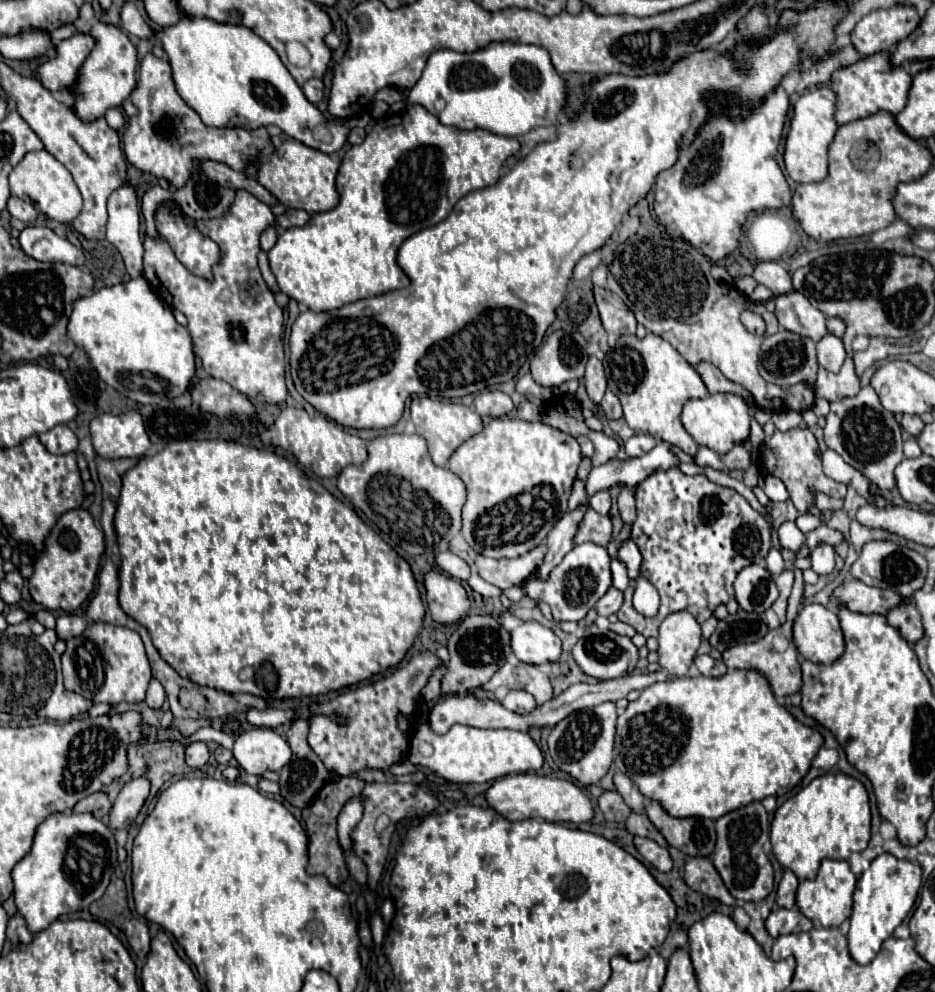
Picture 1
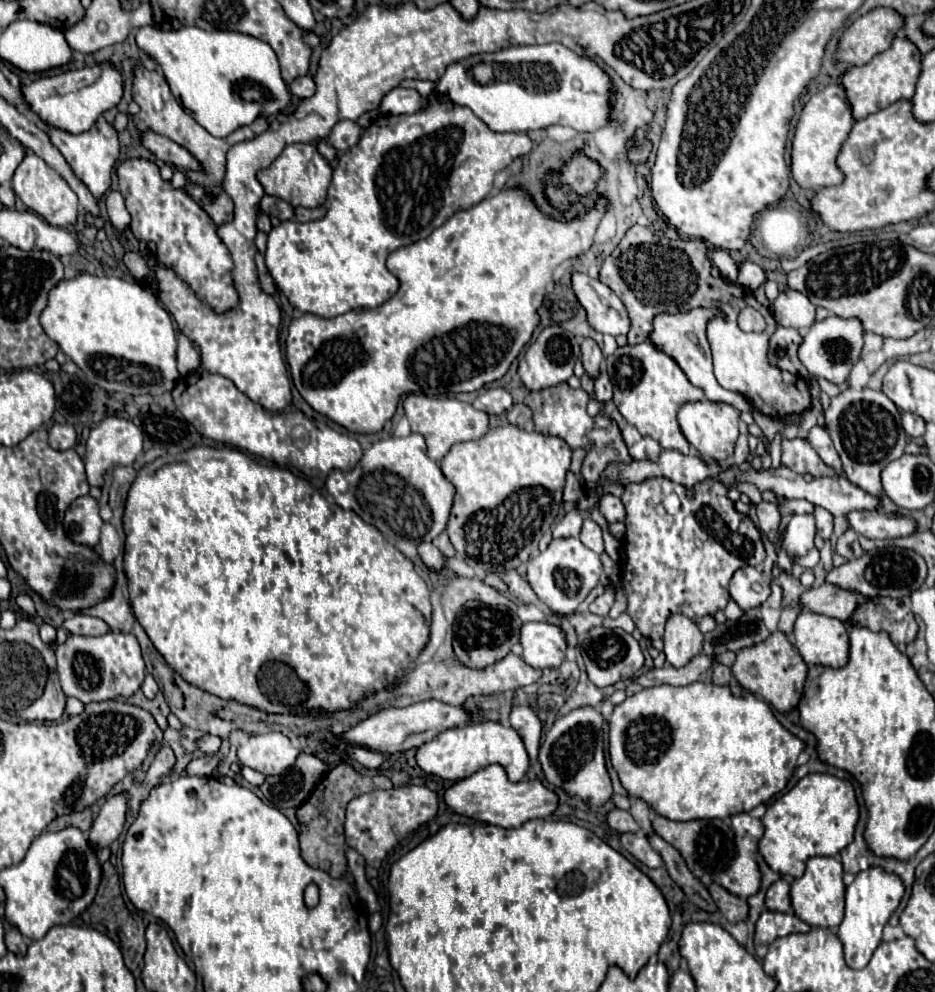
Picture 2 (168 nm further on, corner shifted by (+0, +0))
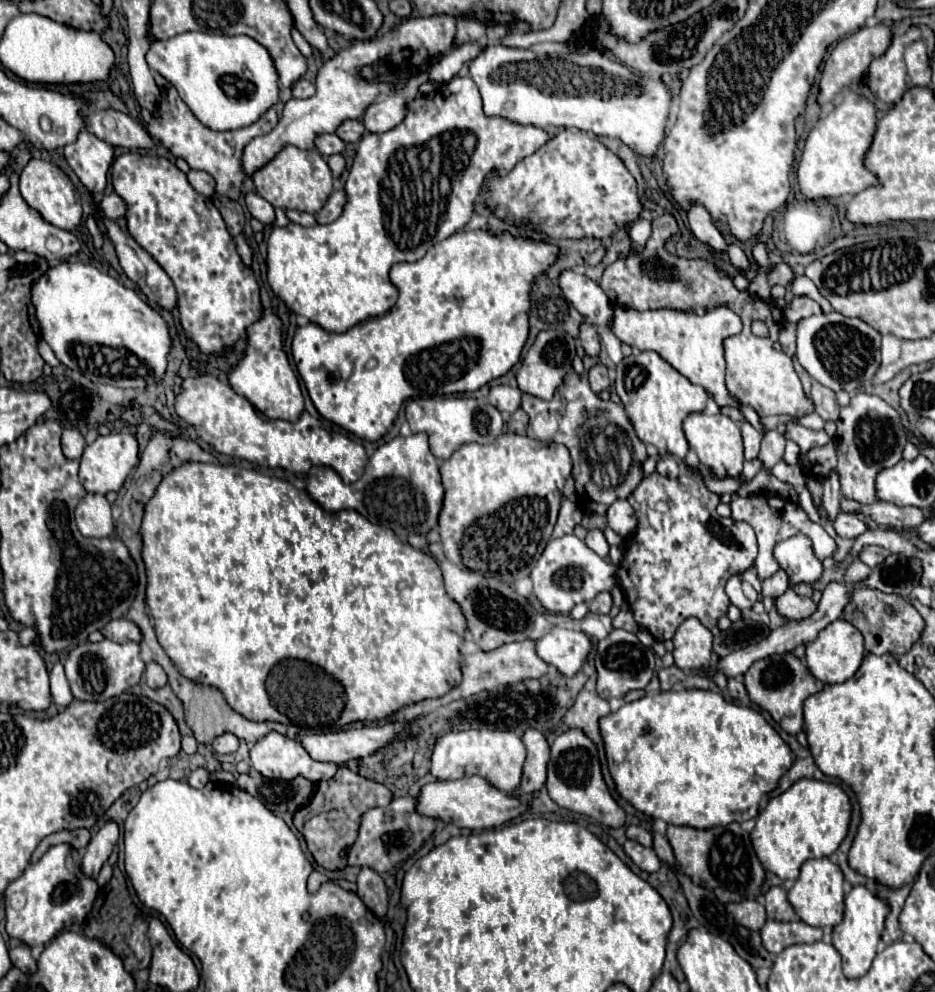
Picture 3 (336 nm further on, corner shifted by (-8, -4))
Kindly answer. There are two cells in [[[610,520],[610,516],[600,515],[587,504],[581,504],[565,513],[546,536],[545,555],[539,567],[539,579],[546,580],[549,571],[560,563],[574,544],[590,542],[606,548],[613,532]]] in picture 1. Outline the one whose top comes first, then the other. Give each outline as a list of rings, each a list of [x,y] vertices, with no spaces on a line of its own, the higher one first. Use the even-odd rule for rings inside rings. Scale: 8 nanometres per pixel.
[[[581,504],[576,509],[565,513],[562,519],[548,532],[544,544],[544,560],[539,567],[539,579],[546,580],[549,571],[552,571],[552,568],[556,567],[557,563],[560,563],[566,553],[574,547],[578,526],[584,519],[588,508],[587,504]]]
[[[588,508],[584,519],[578,526],[574,544],[590,542],[606,548],[611,541],[613,532],[613,524],[610,520],[610,516],[600,515],[600,513]]]

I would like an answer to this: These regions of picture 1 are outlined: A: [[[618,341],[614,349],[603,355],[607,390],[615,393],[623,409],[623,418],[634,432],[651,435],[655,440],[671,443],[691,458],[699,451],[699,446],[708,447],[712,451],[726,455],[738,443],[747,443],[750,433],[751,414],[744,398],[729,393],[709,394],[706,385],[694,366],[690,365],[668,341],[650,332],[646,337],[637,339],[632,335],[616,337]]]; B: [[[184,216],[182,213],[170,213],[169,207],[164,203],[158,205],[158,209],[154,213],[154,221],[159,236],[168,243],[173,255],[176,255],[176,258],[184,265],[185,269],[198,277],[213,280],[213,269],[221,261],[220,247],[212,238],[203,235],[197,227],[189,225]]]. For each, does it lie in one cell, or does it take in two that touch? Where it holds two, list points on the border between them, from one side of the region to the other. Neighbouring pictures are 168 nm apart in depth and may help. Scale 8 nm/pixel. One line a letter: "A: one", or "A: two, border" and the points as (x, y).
A: two, border (708, 395), (690, 398), (682, 406), (679, 414), (683, 428), (698, 446)
B: one

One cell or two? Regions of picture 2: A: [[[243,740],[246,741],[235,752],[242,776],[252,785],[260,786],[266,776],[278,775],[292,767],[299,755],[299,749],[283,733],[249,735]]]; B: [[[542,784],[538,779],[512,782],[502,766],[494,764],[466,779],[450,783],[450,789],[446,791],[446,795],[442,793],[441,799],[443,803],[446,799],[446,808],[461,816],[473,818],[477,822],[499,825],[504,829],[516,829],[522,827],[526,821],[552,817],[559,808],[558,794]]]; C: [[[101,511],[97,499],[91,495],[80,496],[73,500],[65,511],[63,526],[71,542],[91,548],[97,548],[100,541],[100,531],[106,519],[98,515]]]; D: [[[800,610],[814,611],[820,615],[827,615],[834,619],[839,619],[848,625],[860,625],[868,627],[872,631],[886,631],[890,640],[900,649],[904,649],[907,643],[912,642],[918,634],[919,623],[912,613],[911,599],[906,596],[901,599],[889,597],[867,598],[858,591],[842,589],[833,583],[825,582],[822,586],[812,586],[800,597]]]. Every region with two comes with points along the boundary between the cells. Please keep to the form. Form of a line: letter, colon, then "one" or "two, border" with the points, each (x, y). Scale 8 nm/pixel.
A: two, border (241, 766), (250, 766), (266, 775)
B: one
C: one
D: two, border (868, 600), (853, 612), (848, 623)

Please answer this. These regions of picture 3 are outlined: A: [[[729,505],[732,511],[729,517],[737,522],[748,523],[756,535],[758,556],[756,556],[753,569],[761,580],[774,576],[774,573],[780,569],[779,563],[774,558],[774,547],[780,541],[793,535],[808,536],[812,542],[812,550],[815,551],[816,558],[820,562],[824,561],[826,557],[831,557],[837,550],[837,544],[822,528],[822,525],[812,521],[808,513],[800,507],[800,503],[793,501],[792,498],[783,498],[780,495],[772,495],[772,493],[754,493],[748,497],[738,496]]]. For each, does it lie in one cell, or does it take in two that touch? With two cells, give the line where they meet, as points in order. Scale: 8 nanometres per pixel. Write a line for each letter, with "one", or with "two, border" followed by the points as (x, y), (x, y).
A: one

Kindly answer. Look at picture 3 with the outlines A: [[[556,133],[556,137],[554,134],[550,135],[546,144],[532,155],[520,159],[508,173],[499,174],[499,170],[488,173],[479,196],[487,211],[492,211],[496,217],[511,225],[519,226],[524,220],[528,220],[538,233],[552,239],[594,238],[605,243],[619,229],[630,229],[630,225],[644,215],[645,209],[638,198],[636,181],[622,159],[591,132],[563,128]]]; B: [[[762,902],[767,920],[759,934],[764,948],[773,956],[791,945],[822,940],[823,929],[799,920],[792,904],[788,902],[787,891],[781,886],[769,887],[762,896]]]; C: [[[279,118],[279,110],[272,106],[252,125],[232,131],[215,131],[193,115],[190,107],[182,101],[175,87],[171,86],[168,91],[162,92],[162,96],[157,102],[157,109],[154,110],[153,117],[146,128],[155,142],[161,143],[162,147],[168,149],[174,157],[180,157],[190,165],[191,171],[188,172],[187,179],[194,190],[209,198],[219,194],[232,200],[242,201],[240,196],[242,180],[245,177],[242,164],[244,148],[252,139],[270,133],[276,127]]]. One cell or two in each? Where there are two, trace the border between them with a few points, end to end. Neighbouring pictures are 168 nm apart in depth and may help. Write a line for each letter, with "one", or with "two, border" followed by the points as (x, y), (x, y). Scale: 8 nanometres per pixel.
A: one
B: two, border (767, 918), (782, 921), (799, 920)
C: two, border (191, 170), (205, 170), (214, 180), (216, 193)

